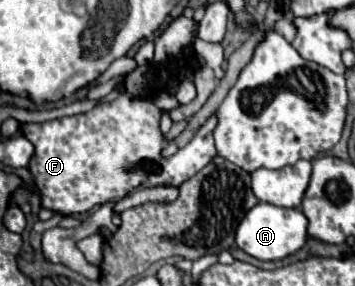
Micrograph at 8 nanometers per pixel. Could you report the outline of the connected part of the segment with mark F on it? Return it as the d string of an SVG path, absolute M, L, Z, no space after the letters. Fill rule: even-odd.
M121 93L115 101L101 103L87 113L21 125L23 137L35 147L27 169L35 179L41 205L59 215L77 215L87 213L95 205L119 201L141 187L179 187L197 175L217 155L213 143L217 117L209 117L183 149L165 159L161 156L164 144L159 127L161 115L151 99ZM143 163L149 163L147 173L141 171Z

